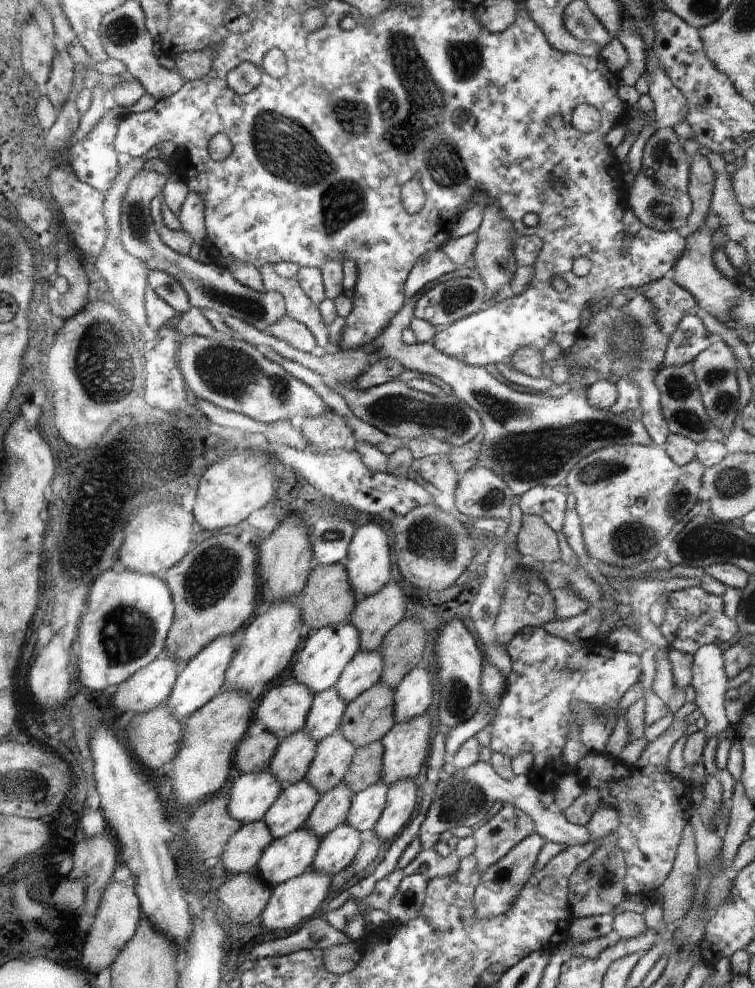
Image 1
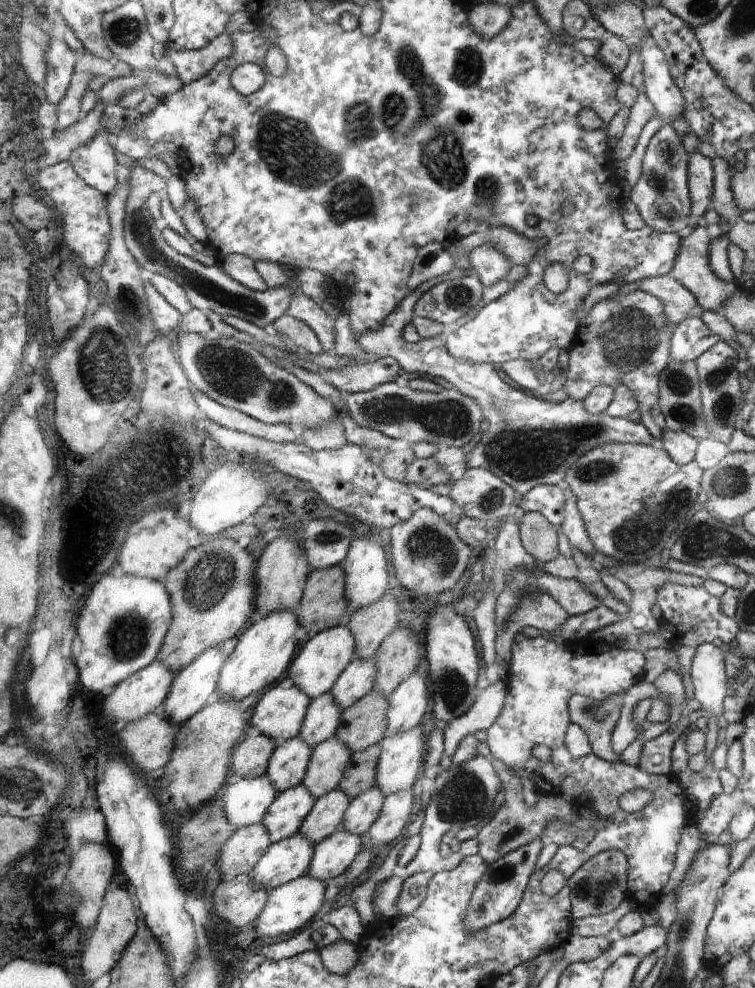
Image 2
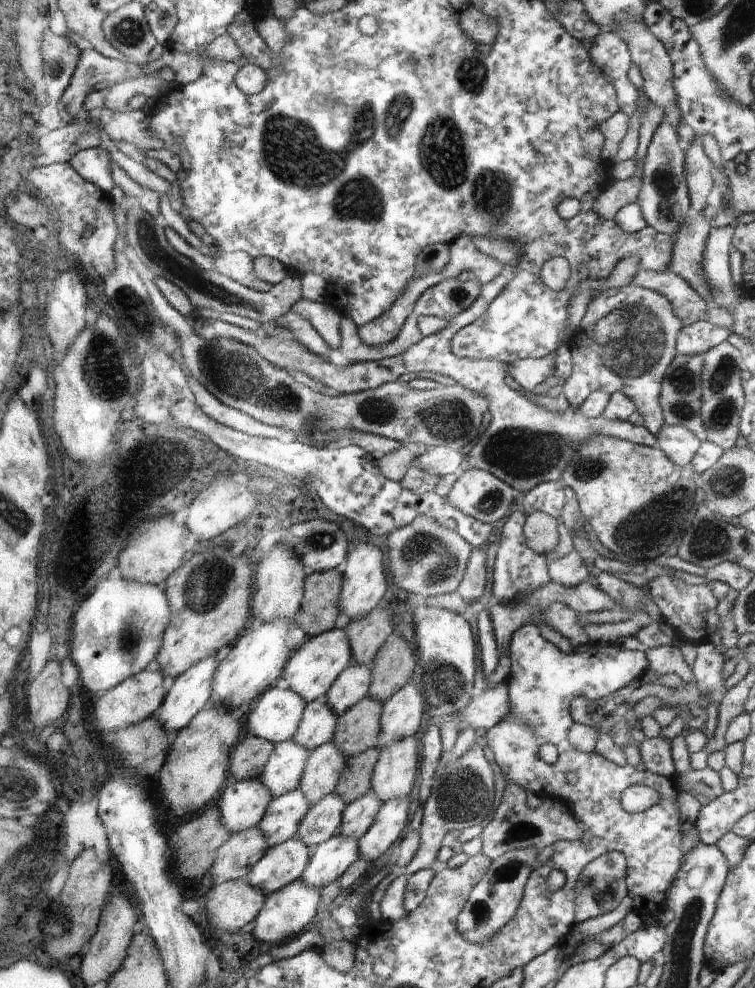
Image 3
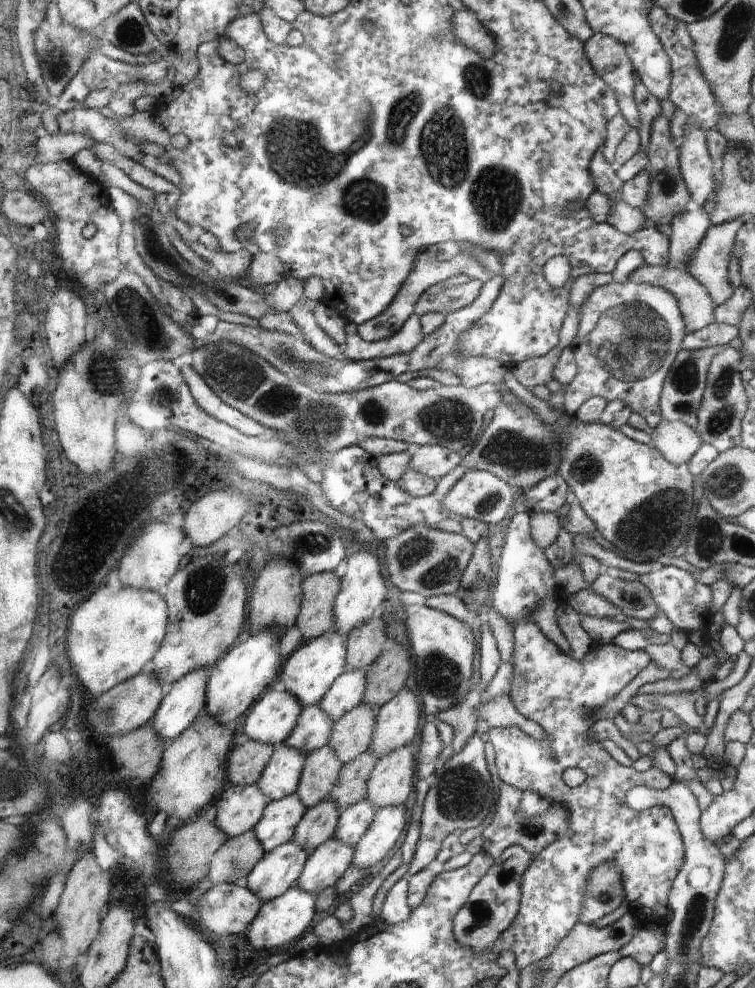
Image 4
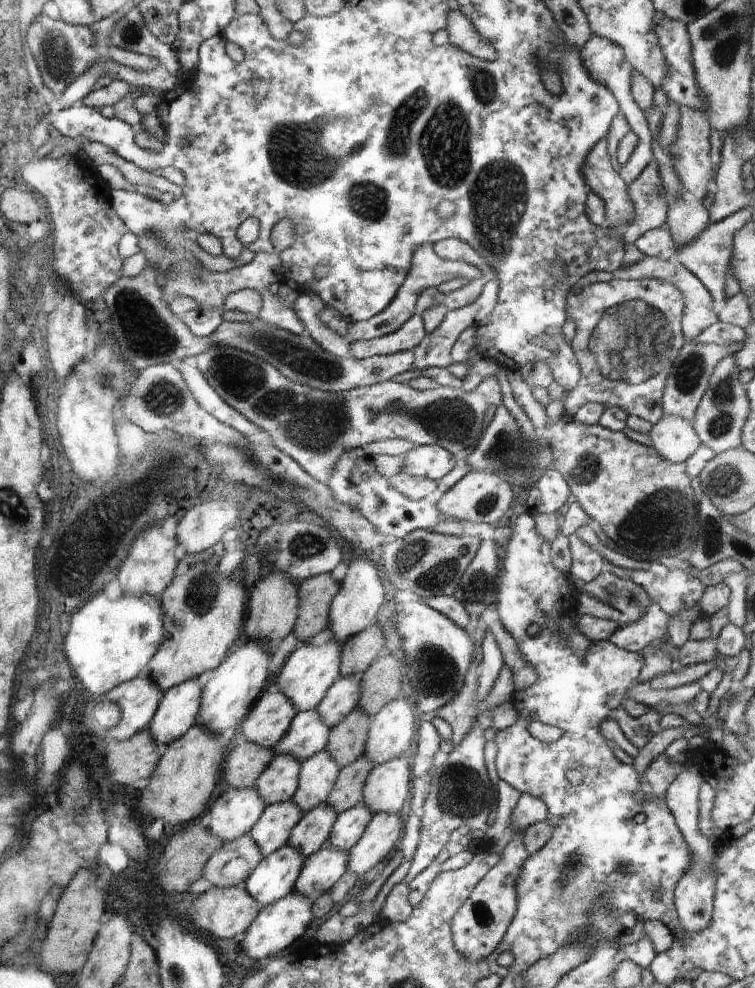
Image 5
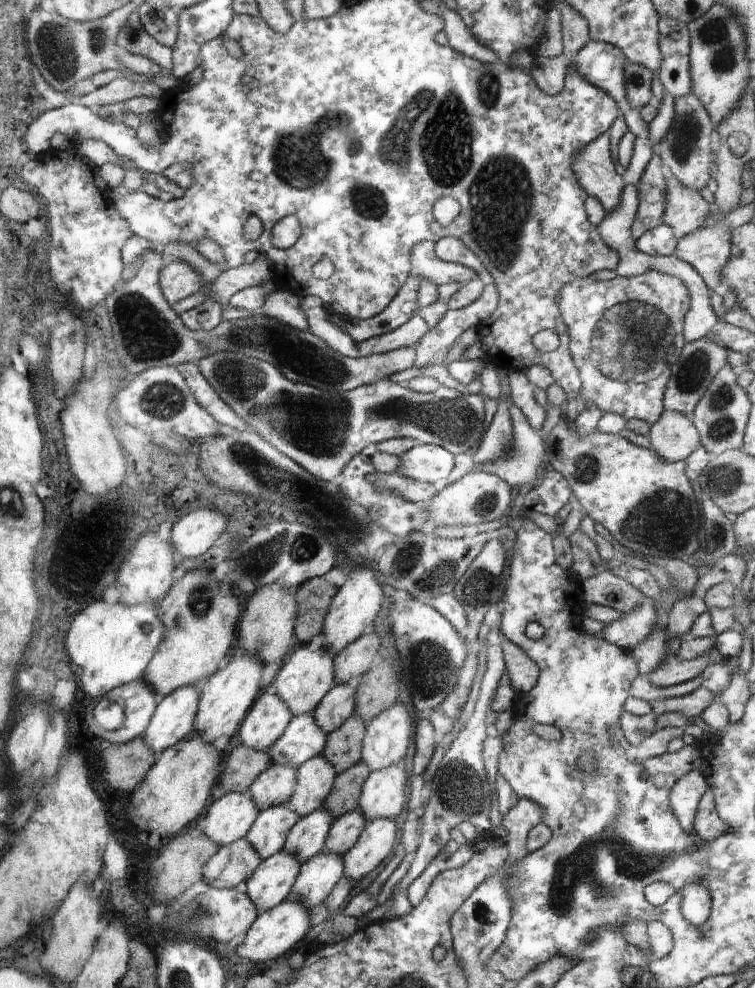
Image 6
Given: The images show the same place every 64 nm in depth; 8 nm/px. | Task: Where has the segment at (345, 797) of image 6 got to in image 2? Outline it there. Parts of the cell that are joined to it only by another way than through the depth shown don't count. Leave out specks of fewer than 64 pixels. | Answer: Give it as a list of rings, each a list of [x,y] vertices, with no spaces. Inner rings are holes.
[[[373,744],[368,749],[352,753],[352,761],[345,771],[345,778],[339,789],[349,795],[349,799],[360,797],[366,790],[377,784],[377,763],[381,758],[381,746]]]

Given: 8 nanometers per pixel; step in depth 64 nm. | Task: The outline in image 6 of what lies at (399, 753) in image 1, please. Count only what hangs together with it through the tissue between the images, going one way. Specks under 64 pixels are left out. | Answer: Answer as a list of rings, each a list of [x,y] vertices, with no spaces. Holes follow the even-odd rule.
[[[394,764],[370,773],[361,793],[360,806],[366,820],[394,820],[406,804],[406,770],[404,764]]]

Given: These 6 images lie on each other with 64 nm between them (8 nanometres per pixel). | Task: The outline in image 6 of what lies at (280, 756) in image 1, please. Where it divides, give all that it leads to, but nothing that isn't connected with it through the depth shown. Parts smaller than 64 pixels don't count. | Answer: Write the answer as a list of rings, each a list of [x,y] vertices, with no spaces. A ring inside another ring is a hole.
[[[271,764],[248,790],[259,811],[288,804],[297,788],[297,768],[290,764]]]

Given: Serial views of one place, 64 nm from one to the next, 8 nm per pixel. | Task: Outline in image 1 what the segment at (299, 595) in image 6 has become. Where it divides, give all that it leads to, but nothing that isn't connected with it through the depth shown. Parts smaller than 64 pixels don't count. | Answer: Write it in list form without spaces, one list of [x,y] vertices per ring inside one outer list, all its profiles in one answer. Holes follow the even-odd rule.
[[[338,562],[338,564],[330,564],[330,566],[315,563],[298,604],[301,607],[302,618],[306,618],[306,624],[310,627],[309,636],[325,626],[344,624],[344,620],[351,616],[350,612],[352,612],[356,600],[354,591],[350,588],[349,573],[343,563]]]

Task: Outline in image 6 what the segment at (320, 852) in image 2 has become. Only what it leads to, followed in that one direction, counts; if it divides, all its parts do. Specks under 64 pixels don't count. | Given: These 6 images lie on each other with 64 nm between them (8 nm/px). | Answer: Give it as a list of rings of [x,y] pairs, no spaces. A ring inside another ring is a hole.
[[[320,852],[301,864],[301,872],[293,885],[292,897],[298,902],[308,902],[310,908],[325,902],[342,878],[342,858]]]

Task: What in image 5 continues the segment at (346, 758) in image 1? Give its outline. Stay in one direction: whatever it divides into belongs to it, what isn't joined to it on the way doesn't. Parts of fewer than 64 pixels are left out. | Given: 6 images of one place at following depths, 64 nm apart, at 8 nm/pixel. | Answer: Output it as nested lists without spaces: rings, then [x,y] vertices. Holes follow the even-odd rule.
[[[326,749],[307,758],[301,764],[300,784],[293,801],[304,813],[326,803],[326,798],[336,787],[340,770],[341,767],[330,758]]]

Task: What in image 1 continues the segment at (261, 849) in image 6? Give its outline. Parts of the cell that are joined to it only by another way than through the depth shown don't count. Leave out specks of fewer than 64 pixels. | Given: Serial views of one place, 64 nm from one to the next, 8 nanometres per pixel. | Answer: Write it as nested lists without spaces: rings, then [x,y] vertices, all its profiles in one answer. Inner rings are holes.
[[[306,779],[284,786],[281,796],[263,818],[273,833],[273,840],[302,828],[320,800],[321,794]]]

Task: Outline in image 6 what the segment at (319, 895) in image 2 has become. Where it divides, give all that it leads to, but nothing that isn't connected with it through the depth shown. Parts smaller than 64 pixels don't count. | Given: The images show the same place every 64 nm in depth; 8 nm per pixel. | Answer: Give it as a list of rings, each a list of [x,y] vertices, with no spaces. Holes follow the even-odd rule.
[[[289,897],[272,910],[259,913],[248,932],[239,940],[235,952],[240,958],[251,962],[265,963],[266,960],[274,960],[282,954],[286,954],[296,942],[300,942],[306,936],[308,928],[310,928],[308,910],[300,902],[294,900],[293,897]]]

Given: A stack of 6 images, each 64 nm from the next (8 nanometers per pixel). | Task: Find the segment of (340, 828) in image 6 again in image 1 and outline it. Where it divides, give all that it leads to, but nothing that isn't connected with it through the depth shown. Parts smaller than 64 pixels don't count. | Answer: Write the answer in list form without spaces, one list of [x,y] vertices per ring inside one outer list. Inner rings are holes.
[[[381,780],[376,785],[355,794],[349,809],[349,825],[356,828],[358,832],[372,832],[382,813],[385,812],[388,794],[389,787]]]

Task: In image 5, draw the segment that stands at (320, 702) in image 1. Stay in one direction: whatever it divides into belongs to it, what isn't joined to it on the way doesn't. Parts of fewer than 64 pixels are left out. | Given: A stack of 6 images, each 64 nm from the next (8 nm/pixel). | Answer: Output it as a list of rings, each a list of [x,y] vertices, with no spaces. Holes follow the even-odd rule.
[[[317,709],[301,712],[294,718],[289,732],[276,746],[275,754],[294,756],[302,763],[325,749],[331,732],[332,730],[318,716]]]

